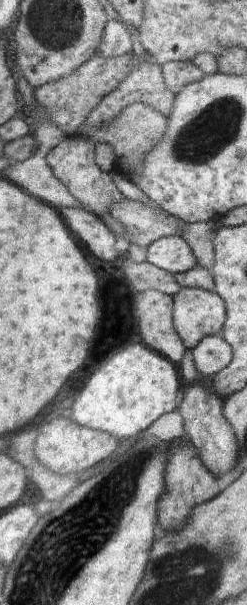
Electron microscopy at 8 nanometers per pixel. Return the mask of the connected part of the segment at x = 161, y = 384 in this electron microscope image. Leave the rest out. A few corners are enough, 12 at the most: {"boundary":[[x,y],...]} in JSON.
{"boundary":[[132,344],[72,403],[78,425],[132,437],[176,409],[168,358]]}

